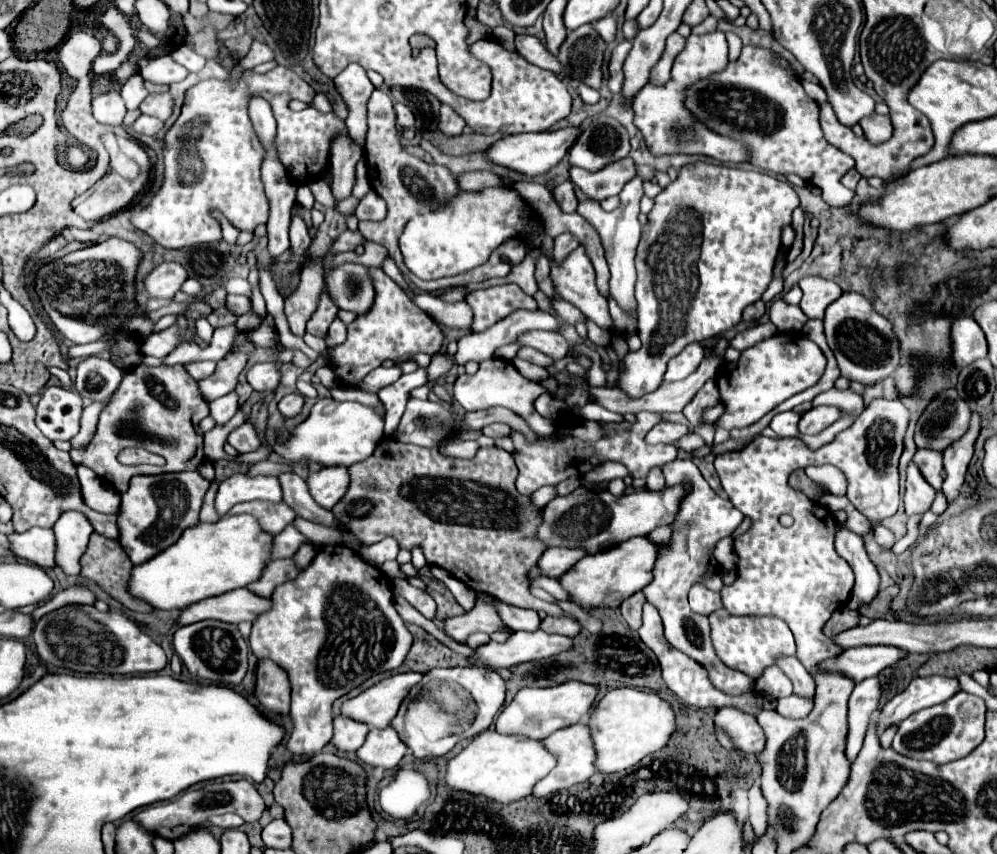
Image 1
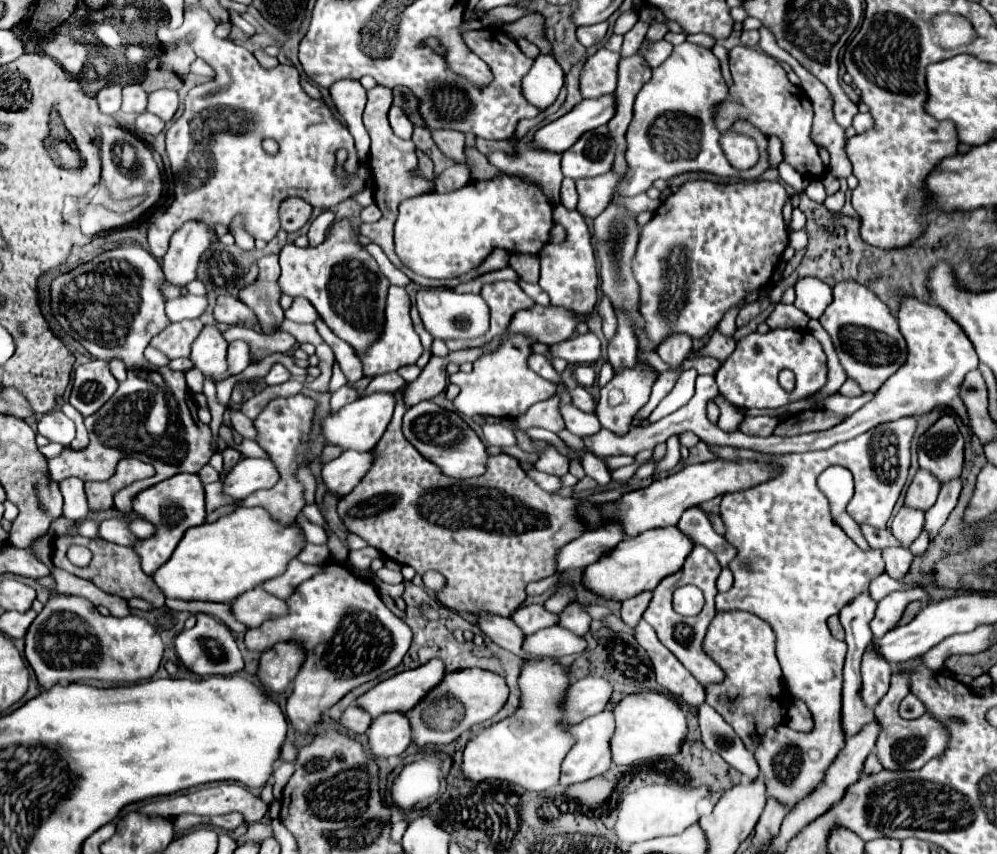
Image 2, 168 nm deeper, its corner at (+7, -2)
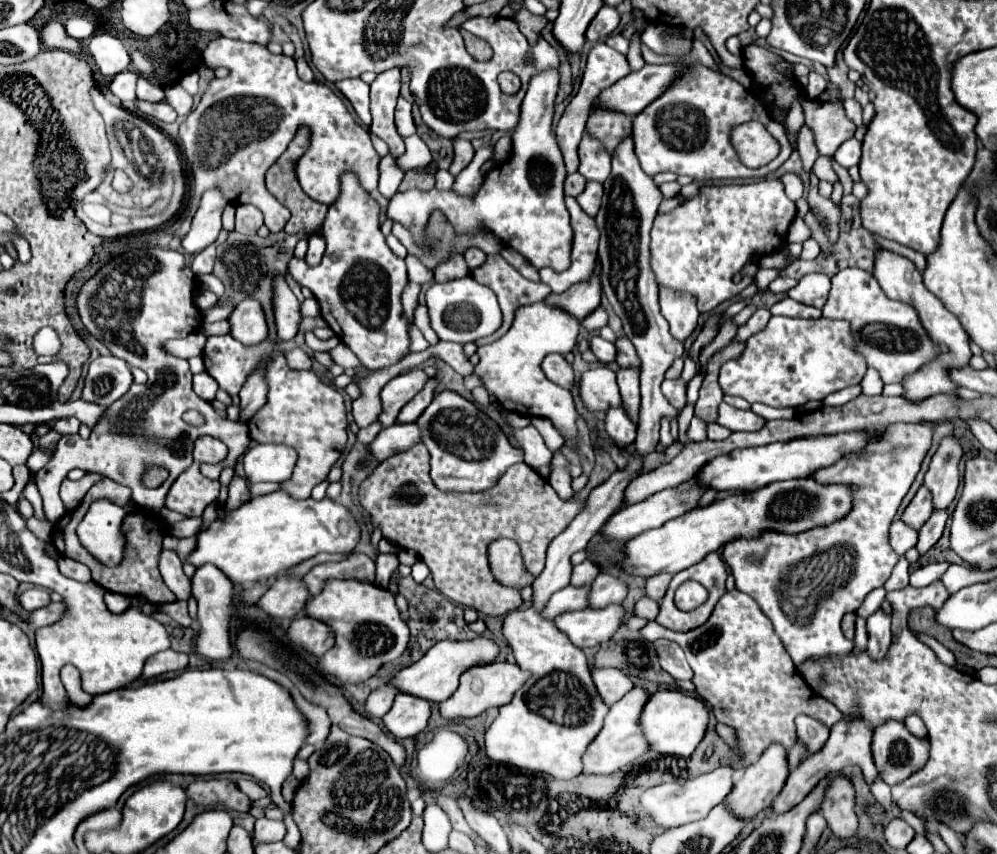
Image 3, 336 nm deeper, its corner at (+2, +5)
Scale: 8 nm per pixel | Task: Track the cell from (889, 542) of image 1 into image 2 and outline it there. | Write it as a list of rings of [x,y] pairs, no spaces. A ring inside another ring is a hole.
[[[895,546],[895,548],[883,548],[881,556],[885,560],[885,570],[891,578],[901,580],[905,576],[905,572],[909,570],[909,564],[913,560],[913,554],[909,548],[903,546]]]

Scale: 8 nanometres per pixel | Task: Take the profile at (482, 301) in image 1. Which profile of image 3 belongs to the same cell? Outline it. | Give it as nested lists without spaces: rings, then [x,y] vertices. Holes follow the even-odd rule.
[[[488,255],[486,263],[480,265],[480,267],[476,267],[474,271],[470,271],[470,275],[472,275],[478,283],[490,287],[490,289],[496,293],[496,297],[498,297],[498,301],[500,301],[502,315],[504,315],[502,327],[500,327],[498,331],[494,331],[492,335],[484,337],[484,339],[478,339],[476,345],[488,345],[488,343],[494,343],[496,339],[500,339],[500,337],[510,329],[510,325],[512,325],[512,321],[514,321],[514,309],[516,309],[516,307],[522,307],[522,305],[530,305],[530,303],[542,301],[542,299],[546,299],[546,297],[552,293],[544,283],[534,283],[534,281],[524,279],[524,277],[510,265],[510,263],[504,261],[502,255]]]

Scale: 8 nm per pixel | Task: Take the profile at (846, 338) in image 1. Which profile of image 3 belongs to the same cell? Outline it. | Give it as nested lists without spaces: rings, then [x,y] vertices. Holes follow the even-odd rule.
[[[842,269],[832,277],[832,289],[826,305],[822,307],[828,319],[848,319],[852,323],[852,335],[858,343],[858,351],[866,357],[868,367],[878,369],[884,383],[898,383],[906,375],[918,371],[930,363],[936,355],[948,351],[944,345],[936,345],[920,323],[916,309],[902,301],[892,301],[880,291],[876,279],[862,269]]]

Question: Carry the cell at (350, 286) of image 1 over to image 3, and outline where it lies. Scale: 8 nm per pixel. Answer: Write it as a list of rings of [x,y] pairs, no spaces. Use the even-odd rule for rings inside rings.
[[[354,173],[340,179],[340,195],[330,205],[322,225],[326,251],[318,267],[308,267],[302,259],[292,259],[288,271],[302,285],[312,289],[320,303],[320,315],[328,327],[348,345],[370,369],[382,369],[398,363],[410,353],[410,321],[402,311],[402,291],[408,283],[406,263],[386,245],[380,231],[380,207],[368,191],[362,189]],[[374,301],[374,305],[370,305]],[[376,321],[382,321],[376,325]]]

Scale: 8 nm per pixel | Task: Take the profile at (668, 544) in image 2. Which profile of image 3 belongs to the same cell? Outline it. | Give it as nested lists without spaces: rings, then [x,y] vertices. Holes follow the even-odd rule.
[[[812,477],[778,481],[756,491],[728,495],[724,499],[716,499],[706,507],[696,507],[682,517],[664,523],[658,529],[648,529],[628,541],[624,569],[630,575],[640,575],[644,579],[658,573],[674,575],[696,565],[708,553],[718,551],[726,543],[740,537],[752,539],[766,531],[796,535],[812,527],[832,525],[852,511],[852,503],[854,497],[850,485],[824,485],[814,481]]]

